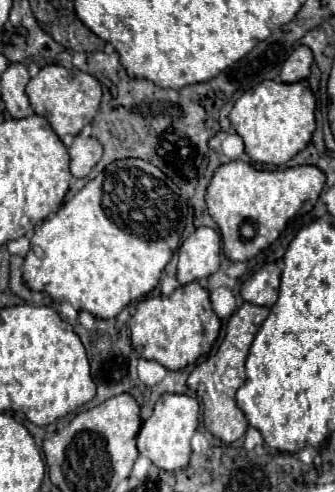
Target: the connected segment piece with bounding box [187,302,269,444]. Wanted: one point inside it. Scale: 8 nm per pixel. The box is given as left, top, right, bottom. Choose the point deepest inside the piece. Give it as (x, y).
(215, 380)

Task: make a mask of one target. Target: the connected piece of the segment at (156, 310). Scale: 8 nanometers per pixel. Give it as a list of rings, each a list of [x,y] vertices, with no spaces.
[[[191,282],[179,286],[171,296],[153,296],[141,300],[135,308],[129,328],[131,344],[141,358],[155,360],[167,370],[183,370],[211,350],[219,336],[221,322],[211,308],[209,292],[203,290],[199,282]]]

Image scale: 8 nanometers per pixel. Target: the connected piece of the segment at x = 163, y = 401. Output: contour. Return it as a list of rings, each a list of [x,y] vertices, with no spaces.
[[[163,394],[155,404],[153,414],[143,424],[137,436],[139,454],[147,456],[161,470],[167,470],[167,472],[181,470],[189,464],[189,456],[191,456],[189,442],[197,426],[199,426],[199,402],[195,398],[185,394]]]

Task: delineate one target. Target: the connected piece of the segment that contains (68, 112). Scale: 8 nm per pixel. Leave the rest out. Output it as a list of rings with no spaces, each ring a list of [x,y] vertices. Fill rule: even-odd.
[[[51,64],[41,68],[41,72],[31,78],[31,82],[27,84],[27,96],[35,114],[45,116],[53,126],[55,134],[63,138],[65,134],[79,134],[83,126],[93,120],[101,104],[101,84],[87,72],[67,70],[59,64]]]

